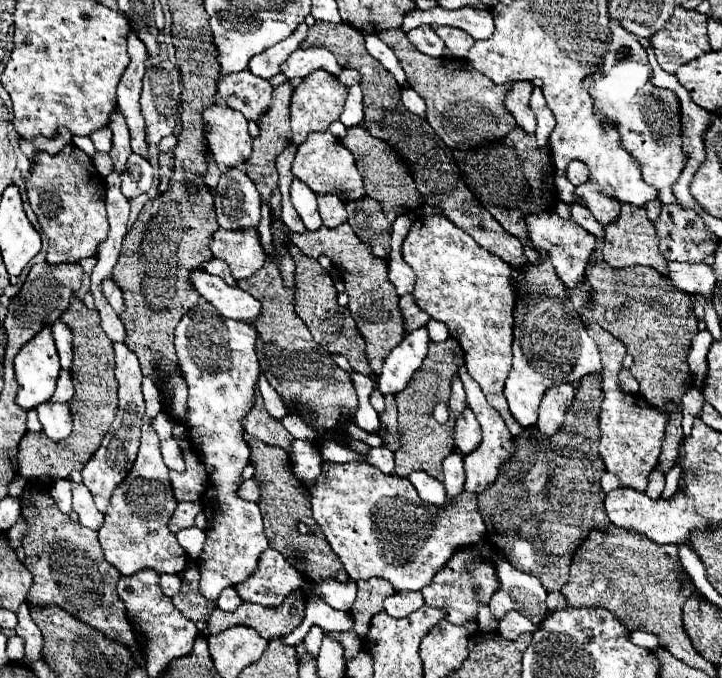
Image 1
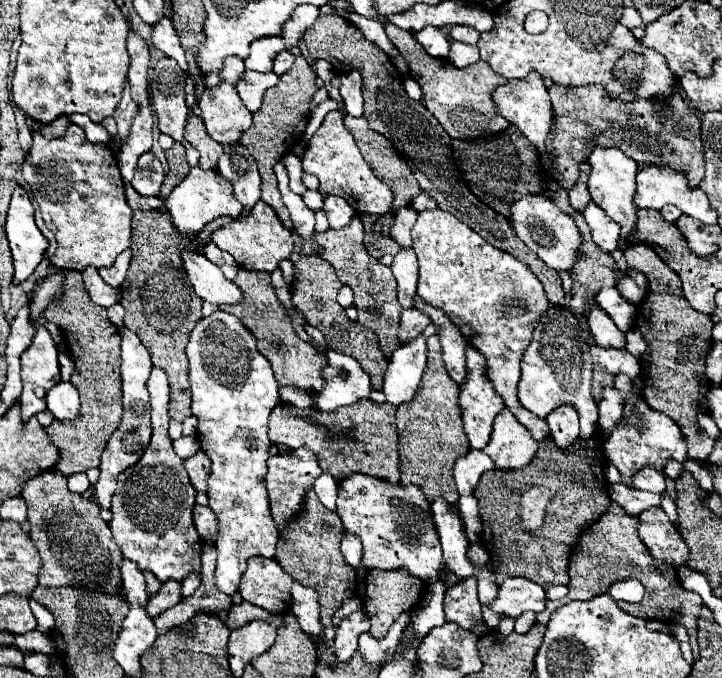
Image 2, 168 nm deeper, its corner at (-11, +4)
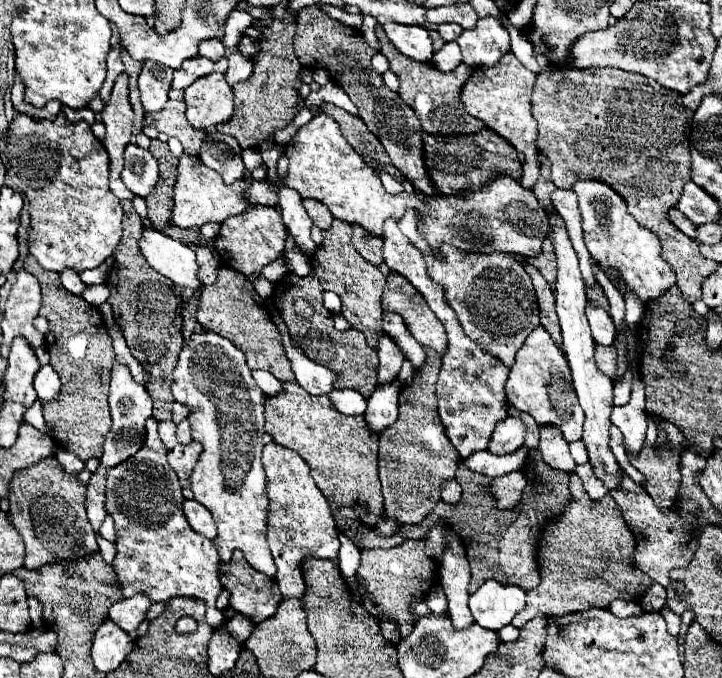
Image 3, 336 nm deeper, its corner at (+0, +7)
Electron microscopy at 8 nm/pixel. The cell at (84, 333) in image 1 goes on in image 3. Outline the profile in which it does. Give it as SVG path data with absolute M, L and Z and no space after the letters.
M29 254L23 268L41 284L41 310L39 314L49 320L51 340L47 340L47 350L51 354L51 366L61 378L61 394L53 402L43 402L43 416L51 430L51 436L59 448L77 454L83 462L89 458L101 458L105 434L111 430L111 414L107 406L109 396L109 374L115 360L111 336L101 320L95 306L87 304L81 296L71 294L63 288L57 272L43 270L37 260Z

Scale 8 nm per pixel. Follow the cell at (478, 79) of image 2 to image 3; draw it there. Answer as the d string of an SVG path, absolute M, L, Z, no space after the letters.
M375 26L375 34L379 38L379 42L383 44L381 52L389 58L391 70L399 76L399 96L413 108L413 112L417 114L417 118L421 120L421 126L427 134L445 134L445 136L457 136L457 134L475 134L481 128L485 128L485 124L477 118L473 118L465 106L461 106L461 90L463 84L469 80L469 74L473 74L471 66L465 66L463 62L453 70L453 72L441 72L435 66L431 66L429 62L413 62L413 58L405 58L405 54L401 54L399 50L393 50L393 44L389 42L389 38L385 38L385 30L383 26Z

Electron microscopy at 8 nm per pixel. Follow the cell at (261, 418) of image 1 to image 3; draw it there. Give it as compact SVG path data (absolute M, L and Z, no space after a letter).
M283 382L283 392L265 400L265 432L273 436L273 442L299 452L299 456L311 466L311 476L319 490L331 498L337 506L351 508L357 502L365 502L369 516L359 526L351 526L353 532L361 526L373 526L383 514L383 494L379 482L379 436L369 430L363 416L341 414L327 396L311 396L297 386L297 382Z

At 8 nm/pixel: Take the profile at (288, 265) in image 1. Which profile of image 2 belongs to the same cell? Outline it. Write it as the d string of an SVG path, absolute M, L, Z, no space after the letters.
M298 55L292 69L288 69L284 75L280 75L280 81L266 91L262 107L256 113L252 113L254 115L252 129L244 131L240 137L240 143L244 147L248 147L248 151L252 153L252 157L258 163L258 171L262 177L262 201L268 203L278 213L278 217L286 229L292 229L292 219L280 197L272 167L280 161L280 157L284 157L284 153L290 153L292 147L302 139L302 133L304 133L304 127L306 127L308 115L310 115L312 95L316 91L318 91L316 75L310 69L310 65L306 63L306 59L302 55Z

